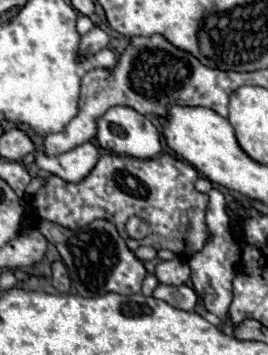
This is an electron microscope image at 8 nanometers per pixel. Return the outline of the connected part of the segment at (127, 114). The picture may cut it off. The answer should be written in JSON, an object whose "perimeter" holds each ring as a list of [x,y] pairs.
{"perimeter":[[[110,107],[96,121],[96,139],[104,151],[150,159],[162,151],[160,131],[132,107]]]}

